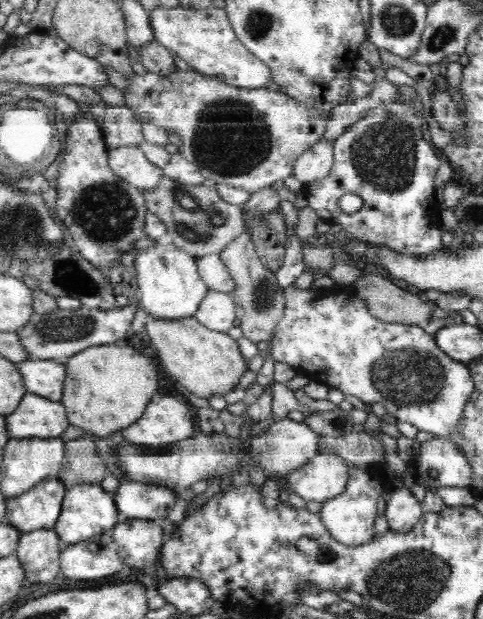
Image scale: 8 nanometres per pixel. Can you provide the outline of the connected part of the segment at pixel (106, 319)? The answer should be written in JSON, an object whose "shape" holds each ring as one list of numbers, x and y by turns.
{"shape":[[139,295,119,309,100,309,83,307,68,310,55,308,47,313,35,314,27,325,23,325,16,331,21,345,27,350,32,360,66,360,77,352,83,352,87,348,95,348,98,345,114,344,115,341,126,337,135,318]]}

